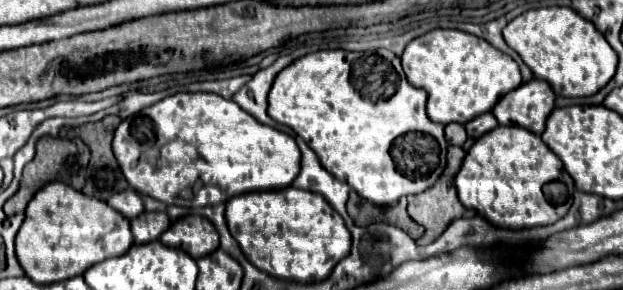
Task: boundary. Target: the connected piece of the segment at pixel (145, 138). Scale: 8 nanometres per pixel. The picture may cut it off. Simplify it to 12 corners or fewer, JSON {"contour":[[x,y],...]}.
{"contour":[[180,92],[122,120],[136,192],[188,208],[286,188],[290,134]]}

